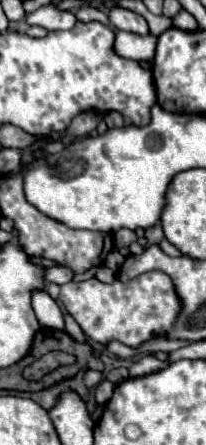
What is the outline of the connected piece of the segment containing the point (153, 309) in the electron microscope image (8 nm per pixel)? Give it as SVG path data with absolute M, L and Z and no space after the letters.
M159 270L145 272L125 284L121 280L103 284L97 278L83 282L73 280L61 286L59 300L93 342L107 346L109 342L117 340L131 348L139 348L143 342L149 342L159 334L169 334L173 330L175 318L179 316L179 310L183 308L171 278Z

